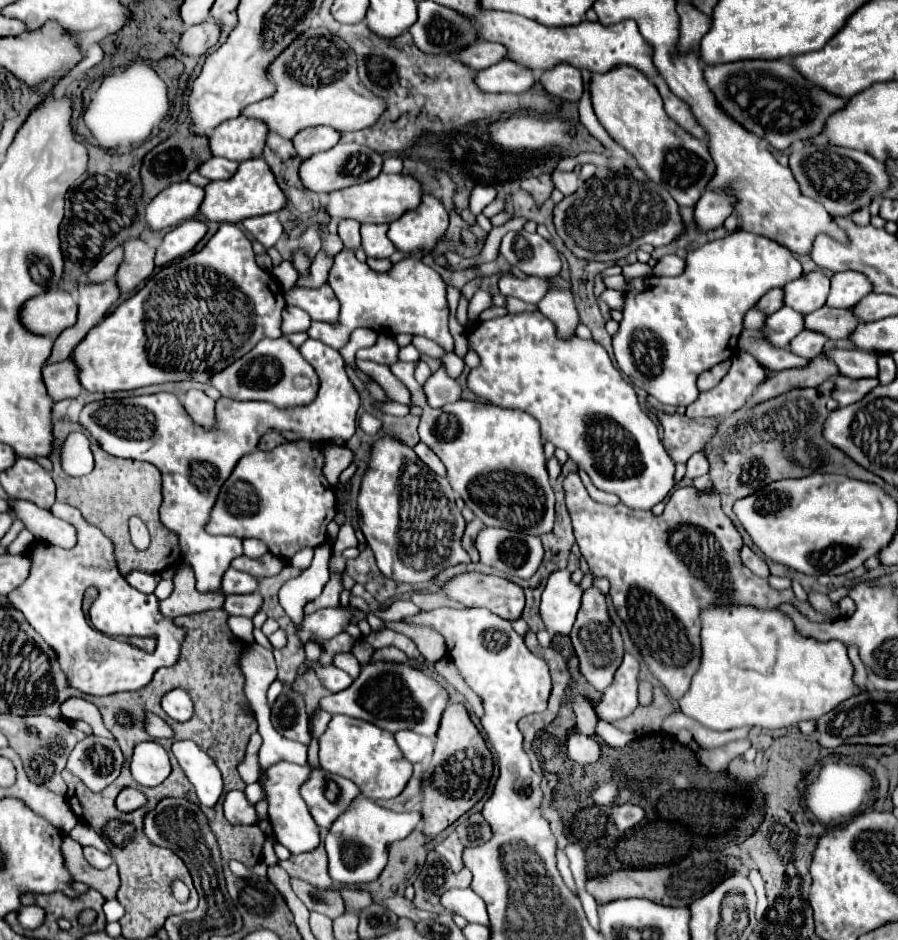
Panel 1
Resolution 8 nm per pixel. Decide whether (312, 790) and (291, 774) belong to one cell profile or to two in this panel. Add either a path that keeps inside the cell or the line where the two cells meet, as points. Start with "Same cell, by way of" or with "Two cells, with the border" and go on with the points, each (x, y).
Two cells, with the border (312, 769), (310, 779), (301, 787), (300, 794), (306, 801), (308, 810), (319, 826), (319, 829)

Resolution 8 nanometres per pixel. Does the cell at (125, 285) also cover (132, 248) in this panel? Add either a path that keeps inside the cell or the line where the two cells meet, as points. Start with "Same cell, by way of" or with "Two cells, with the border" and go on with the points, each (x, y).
Same cell, by way of (133, 267)

